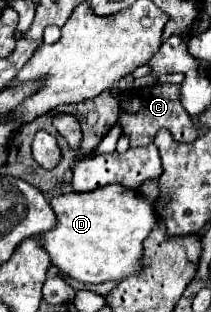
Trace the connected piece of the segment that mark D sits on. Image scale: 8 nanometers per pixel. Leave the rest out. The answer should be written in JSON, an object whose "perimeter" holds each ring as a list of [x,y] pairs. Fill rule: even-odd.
{"perimeter":[[[119,185],[99,187],[87,193],[65,193],[49,201],[57,223],[51,231],[41,233],[41,247],[47,251],[51,265],[67,277],[81,283],[121,281],[141,267],[143,239],[157,223],[153,207]]]}

